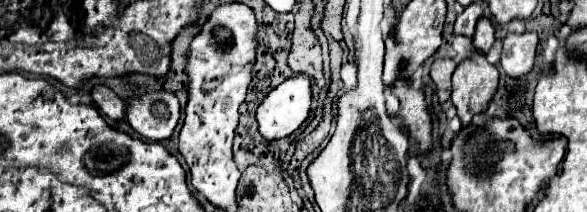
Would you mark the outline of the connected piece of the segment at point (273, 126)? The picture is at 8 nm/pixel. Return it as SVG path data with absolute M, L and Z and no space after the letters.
M297 75L275 87L259 105L257 121L265 139L293 135L311 117L311 79Z

